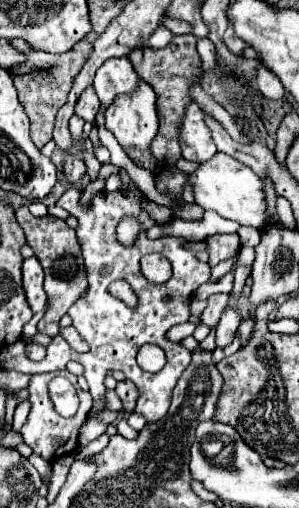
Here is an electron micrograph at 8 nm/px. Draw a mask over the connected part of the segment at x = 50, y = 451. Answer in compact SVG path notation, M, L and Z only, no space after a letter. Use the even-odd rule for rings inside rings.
M64 369L64 371L52 371L52 373L38 373L38 375L32 375L32 379L30 379L30 383L28 383L26 389L30 391L28 401L30 401L30 405L32 405L30 415L28 415L28 421L26 421L26 425L20 429L20 433L22 433L24 441L26 441L26 445L30 445L32 451L34 451L36 455L44 457L48 463L52 463L52 461L58 459L60 455L72 453L72 451L78 447L78 443L76 443L78 429L80 429L82 423L86 421L88 411L90 411L90 407L92 407L92 397L90 397L90 393L82 391L82 389L78 387L78 383L76 383L76 377L74 377L72 373L68 373L66 369ZM58 375L68 377L70 383L76 387L76 393L78 393L78 397L80 397L78 413L76 413L74 417L70 417L70 419L62 417L62 415L54 409L54 403L52 403L50 393L48 393L48 383L50 383L54 377L58 377Z

